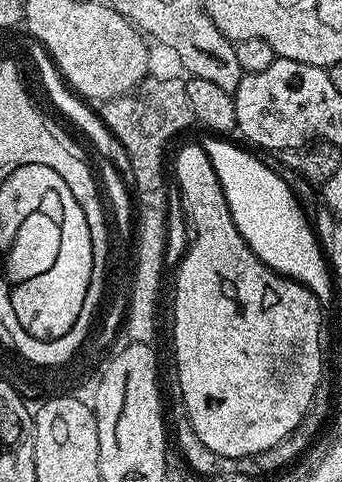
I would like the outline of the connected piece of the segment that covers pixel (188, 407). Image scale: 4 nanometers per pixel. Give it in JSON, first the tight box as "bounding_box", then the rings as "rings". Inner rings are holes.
{"bounding_box":[172,145,324,458],"rings":[[[203,145],[184,146],[176,154],[176,186],[180,189],[180,202],[192,221],[192,243],[180,262],[180,271],[176,274],[176,315],[172,318],[172,342],[176,345],[176,378],[180,381],[179,401],[184,407],[198,440],[210,448],[210,452],[218,452],[231,458],[248,458],[251,454],[266,452],[266,448],[274,448],[306,416],[310,408],[310,400],[314,400],[314,392],[321,386],[320,373],[324,370],[324,354],[320,351],[320,325],[324,322],[322,303],[316,299],[314,292],[300,282],[287,278],[271,270],[263,260],[253,252],[250,244],[238,232],[234,224],[234,216],[230,212],[230,204],[226,204],[226,192],[222,192],[222,184],[218,180],[218,172],[214,172],[214,164],[210,164],[210,156],[206,156]]]}

